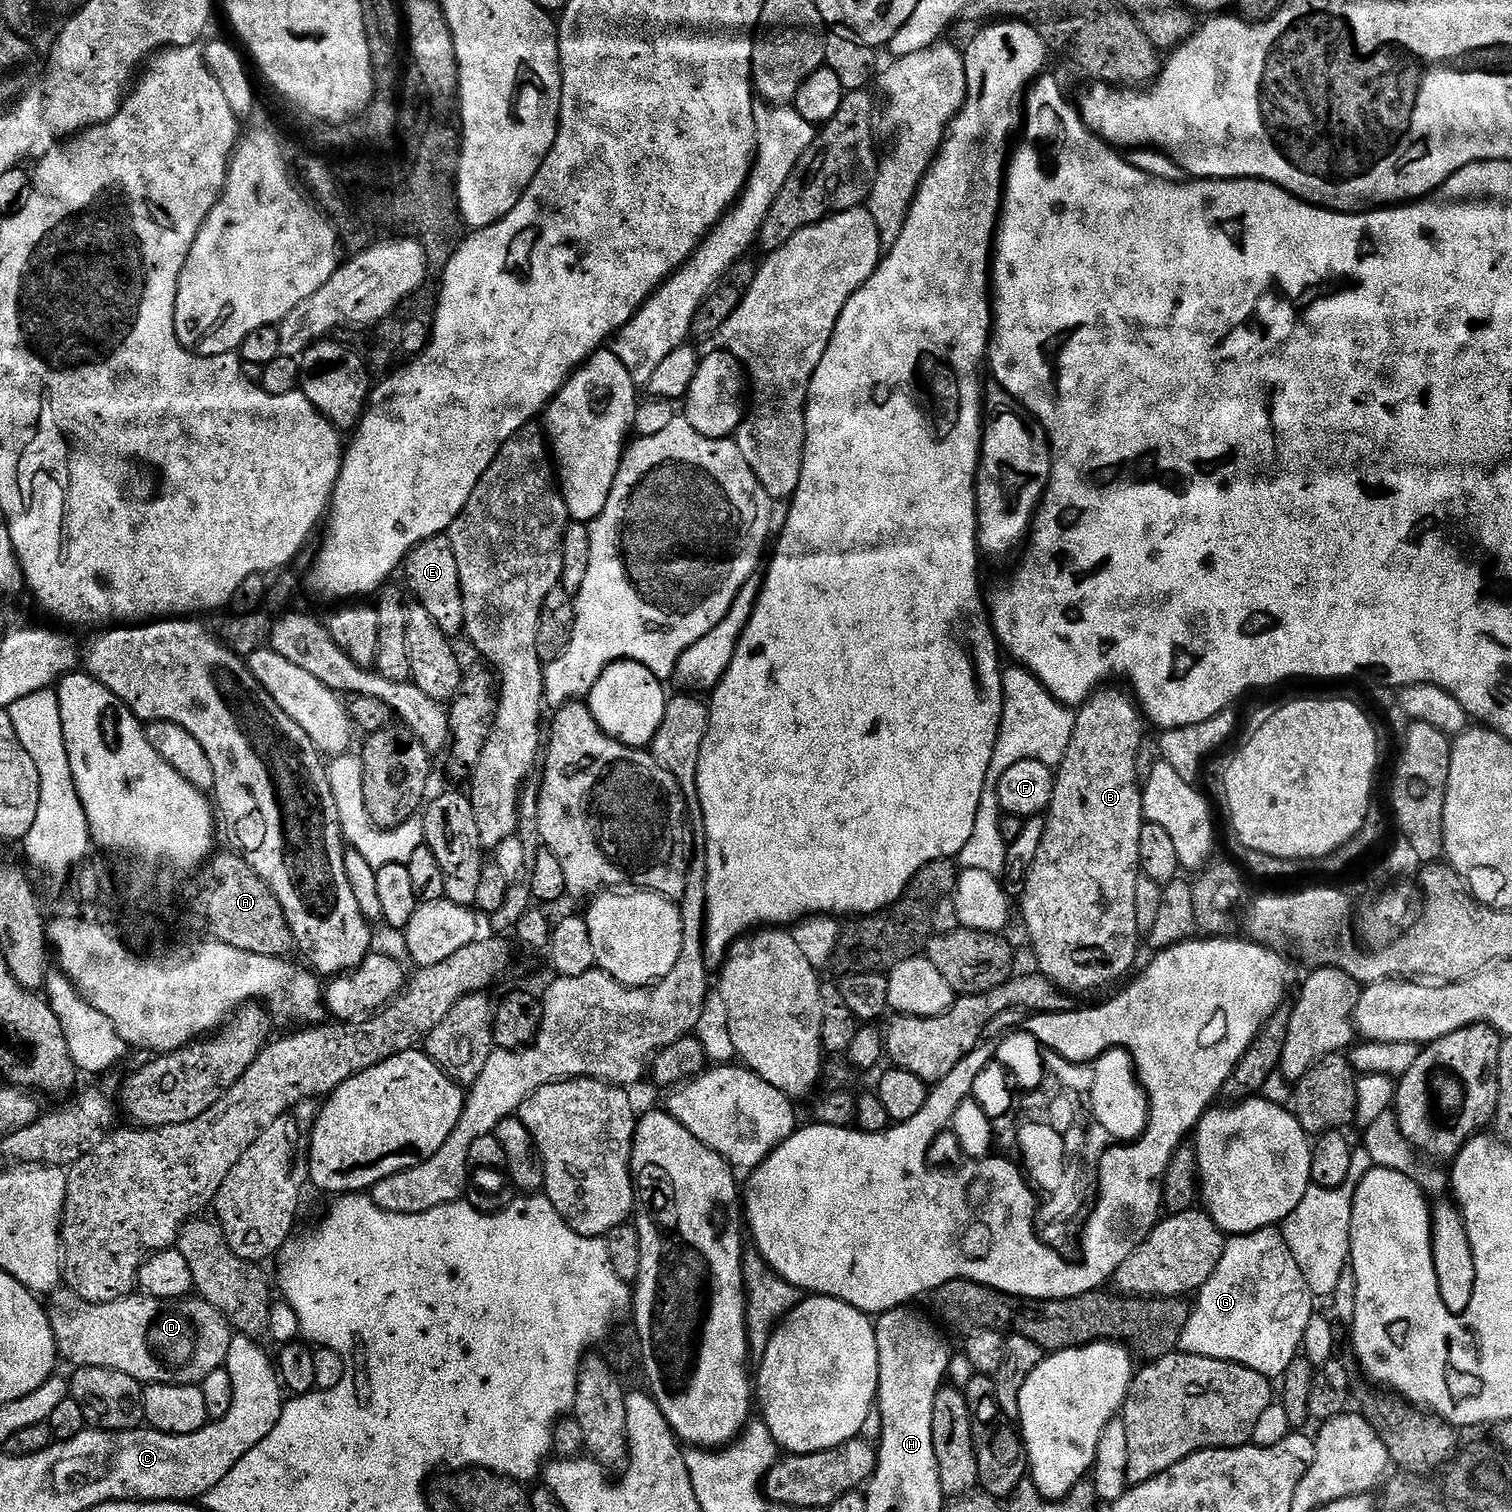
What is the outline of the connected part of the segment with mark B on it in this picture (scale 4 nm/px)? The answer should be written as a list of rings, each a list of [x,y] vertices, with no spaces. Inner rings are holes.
[[[1107,688],[1093,692],[1083,704],[1079,705],[1078,711],[1075,713],[1073,737],[1070,738],[1069,748],[1062,759],[1058,761],[1058,767],[1054,772],[1056,785],[1054,786],[1052,801],[1048,804],[1044,833],[1042,834],[1042,846],[1038,846],[1038,858],[1034,858],[1034,866],[1030,866],[1030,874],[1022,893],[1024,924],[1028,927],[1028,936],[1032,939],[1036,960],[1040,963],[1037,964],[1039,971],[1043,972],[1045,976],[1049,976],[1055,982],[1056,987],[1065,994],[1092,992],[1095,988],[1104,988],[1107,984],[1114,983],[1119,976],[1124,976],[1131,970],[1132,963],[1136,960],[1136,947],[1142,944],[1138,918],[1134,918],[1134,890],[1137,888],[1142,875],[1140,859],[1138,858],[1138,838],[1142,838],[1142,826],[1146,821],[1144,819],[1142,781],[1135,773],[1135,763],[1138,746],[1141,745],[1142,738],[1146,734],[1146,724],[1135,699],[1127,691],[1124,693],[1119,692],[1116,688]]]

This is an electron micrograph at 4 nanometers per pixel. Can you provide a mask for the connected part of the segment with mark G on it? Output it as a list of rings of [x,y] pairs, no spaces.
[[[1275,1227],[1233,1235],[1225,1243],[1214,1274],[1210,1274],[1210,1278],[1200,1287],[1196,1298],[1196,1305],[1190,1308],[1184,1329],[1180,1331],[1179,1351],[1188,1352],[1191,1356],[1229,1360],[1258,1370],[1269,1378],[1283,1377],[1290,1362],[1301,1351],[1306,1326],[1314,1315],[1313,1292],[1308,1288],[1301,1270],[1298,1270],[1282,1232]]]

